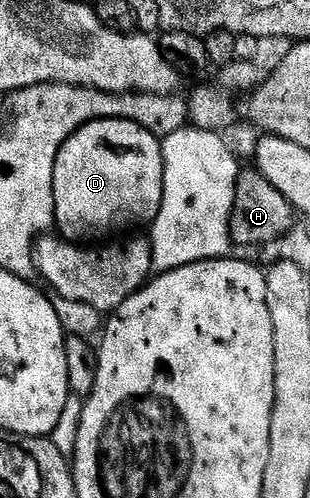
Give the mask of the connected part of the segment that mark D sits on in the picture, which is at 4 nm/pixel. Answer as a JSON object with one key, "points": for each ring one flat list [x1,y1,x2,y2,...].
{"points":[[121,116,95,118,81,126,67,140,56,156,52,176,54,189,54,224,57,233,68,242,86,244,91,240,106,240,117,230,138,226,141,222,153,223,160,212,164,196,164,156,159,138,140,124]]}

